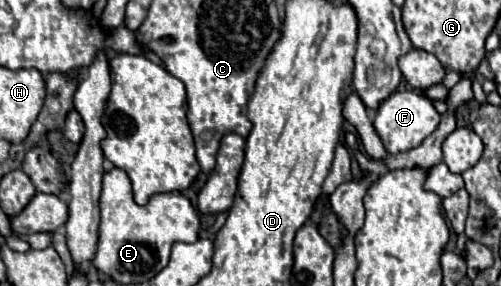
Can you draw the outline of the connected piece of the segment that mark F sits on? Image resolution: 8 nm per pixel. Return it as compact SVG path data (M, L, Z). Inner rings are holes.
M416 90L406 92L394 92L386 100L380 102L376 114L374 114L374 130L378 130L378 136L382 138L382 144L386 146L388 154L406 152L410 148L416 148L422 144L426 136L430 136L440 122L440 114L434 110L432 100L418 94Z

